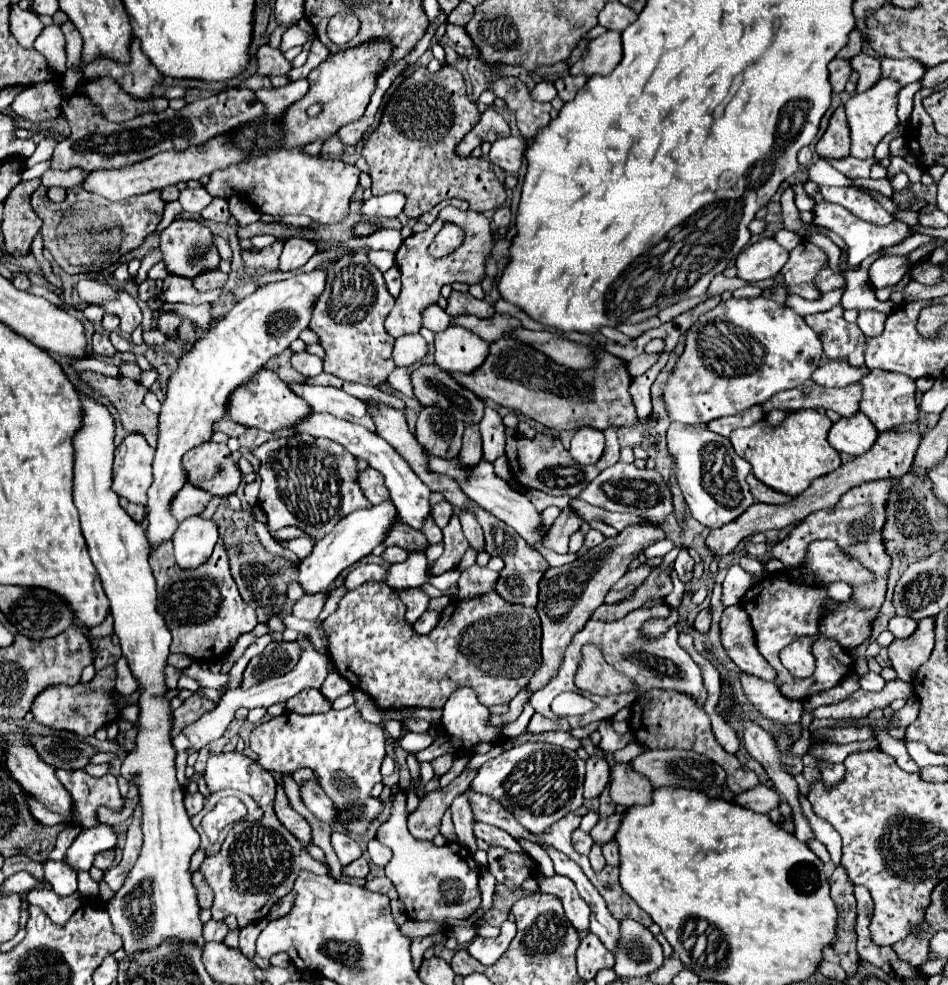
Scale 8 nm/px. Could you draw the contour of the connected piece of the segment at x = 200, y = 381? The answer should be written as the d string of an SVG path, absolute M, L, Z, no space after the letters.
M330 260L326 266L310 272L298 272L288 280L258 286L254 294L236 302L234 308L218 320L216 326L212 326L188 354L180 358L176 372L170 376L166 400L160 410L154 482L148 490L146 508L150 524L146 534L152 546L170 540L178 528L178 522L168 512L168 504L182 488L182 482L186 482L180 462L184 452L210 440L212 424L226 418L224 408L230 392L238 388L238 384L250 380L258 368L264 368L274 354L284 352L300 336L300 332L308 328L314 302L322 294L324 278L334 264L336 262Z

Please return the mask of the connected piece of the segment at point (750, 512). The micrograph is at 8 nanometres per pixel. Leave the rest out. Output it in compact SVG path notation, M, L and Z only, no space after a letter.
M880 434L876 444L862 456L854 458L848 464L842 464L838 470L814 480L798 498L780 504L780 506L772 506L772 504L762 504L762 502L754 502L748 510L744 510L736 520L732 520L730 524L724 524L716 530L712 530L706 538L708 548L712 550L712 554L728 554L736 548L736 544L756 532L768 532L768 530L780 530L786 528L794 522L804 520L806 516L810 516L812 512L818 510L826 510L826 508L834 508L838 504L838 500L842 498L842 494L846 494L846 490L860 486L864 482L874 482L874 480L890 480L890 478L900 478L904 476L910 468L912 468L912 460L914 454L918 450L922 436L918 434Z

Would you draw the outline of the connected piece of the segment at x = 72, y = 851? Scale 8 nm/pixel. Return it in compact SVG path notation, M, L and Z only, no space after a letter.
M110 826L82 830L78 838L68 846L64 854L64 862L76 872L88 872L92 868L94 856L114 846L116 846L116 834L112 832Z

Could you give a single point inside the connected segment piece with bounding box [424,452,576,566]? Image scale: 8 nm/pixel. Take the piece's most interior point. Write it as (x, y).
(480, 483)

